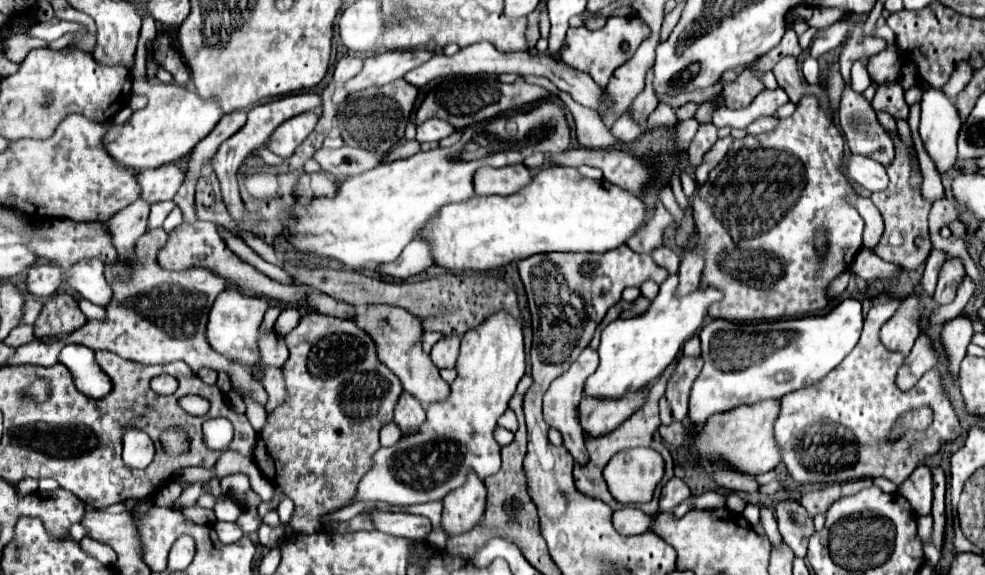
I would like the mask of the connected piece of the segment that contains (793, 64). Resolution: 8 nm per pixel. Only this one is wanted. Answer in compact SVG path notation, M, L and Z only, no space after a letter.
M793 57L781 59L773 67L773 73L777 77L779 87L789 95L789 101L793 101L795 105L801 101L803 95L809 93L809 83L801 77L799 67L797 67L797 59L793 59Z

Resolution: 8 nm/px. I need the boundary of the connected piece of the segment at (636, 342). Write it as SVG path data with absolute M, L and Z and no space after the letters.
M678 274L661 283L659 295L651 301L649 309L633 319L617 319L601 333L599 367L587 379L585 395L591 397L623 397L627 391L639 391L659 377L677 357L683 343L691 339L707 317L711 303L723 299L723 291L715 287L699 287L691 295L677 295Z

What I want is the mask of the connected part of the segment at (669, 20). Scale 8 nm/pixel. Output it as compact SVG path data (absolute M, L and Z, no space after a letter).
M686 2L683 4L679 4L676 9L665 15L663 25L661 28L661 42L666 41L671 32L673 31L675 25L678 23L682 11L684 10L684 7L686 5Z

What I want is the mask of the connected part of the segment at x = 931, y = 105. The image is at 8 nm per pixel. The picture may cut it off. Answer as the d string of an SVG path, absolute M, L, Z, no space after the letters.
M925 89L921 99L919 135L923 137L927 153L937 163L939 173L947 171L955 163L959 127L961 117L955 101L941 89Z

